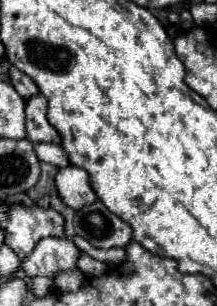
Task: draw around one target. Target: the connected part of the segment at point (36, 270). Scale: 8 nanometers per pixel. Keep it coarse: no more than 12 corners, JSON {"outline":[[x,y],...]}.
{"outline":[[66,237],[42,239],[20,261],[28,277],[76,269],[80,249]]}

